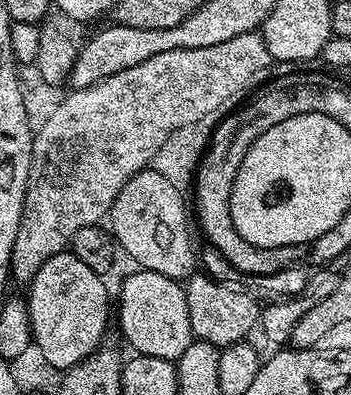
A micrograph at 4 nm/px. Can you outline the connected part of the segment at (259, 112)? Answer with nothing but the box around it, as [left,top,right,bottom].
[193,87,287,277]

